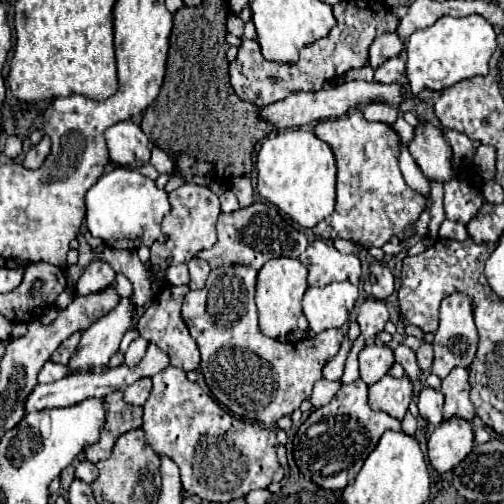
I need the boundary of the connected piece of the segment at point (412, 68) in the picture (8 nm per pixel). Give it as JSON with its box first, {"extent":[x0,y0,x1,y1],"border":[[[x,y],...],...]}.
{"extent":[406,14,496,94],"border":[[[478,14],[466,18],[442,16],[430,28],[416,30],[406,42],[406,76],[412,94],[424,88],[440,92],[456,82],[472,76],[488,74],[488,60],[496,50],[496,34],[492,26]]]}

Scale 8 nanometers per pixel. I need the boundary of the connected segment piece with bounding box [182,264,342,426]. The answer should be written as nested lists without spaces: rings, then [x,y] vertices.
[[[242,264],[214,268],[204,288],[190,290],[186,294],[182,316],[190,330],[190,336],[196,340],[200,348],[202,354],[200,370],[214,398],[240,418],[272,426],[282,416],[290,416],[294,410],[300,408],[304,400],[310,398],[314,382],[322,378],[322,368],[338,354],[338,348],[342,344],[342,330],[340,328],[324,330],[318,332],[314,338],[302,338],[298,342],[280,342],[264,336],[258,328],[258,316],[254,304],[256,274],[258,272],[252,266],[242,266]]]

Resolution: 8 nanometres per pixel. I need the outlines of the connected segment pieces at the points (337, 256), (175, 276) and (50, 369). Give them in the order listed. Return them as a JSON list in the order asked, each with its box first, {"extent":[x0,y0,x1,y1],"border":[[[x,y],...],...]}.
[{"extent":[298,240,360,286],"border":[[[314,240],[306,248],[306,252],[302,252],[302,256],[298,260],[308,268],[308,284],[310,286],[328,286],[332,282],[344,282],[344,280],[358,284],[358,280],[360,280],[358,256],[356,254],[342,254],[330,242],[324,242],[324,240]]]},{"extent":[166,264,188,284],"border":[[[172,264],[166,268],[166,280],[170,284],[188,284],[188,268],[186,264]]]},{"extent":[38,360,74,384],"border":[[[48,360],[48,362],[44,364],[44,368],[42,368],[40,376],[38,376],[38,382],[40,382],[40,384],[46,384],[46,382],[56,382],[56,380],[60,380],[60,378],[64,378],[66,374],[72,374],[72,372],[74,372],[74,370],[72,370],[70,366]]]}]

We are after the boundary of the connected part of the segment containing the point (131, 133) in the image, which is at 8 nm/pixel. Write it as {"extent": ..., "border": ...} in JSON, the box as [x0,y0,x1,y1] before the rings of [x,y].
{"extent":[106,122,150,166],"border":[[[134,122],[114,124],[106,130],[110,160],[116,166],[146,166],[150,162],[150,140]]]}

